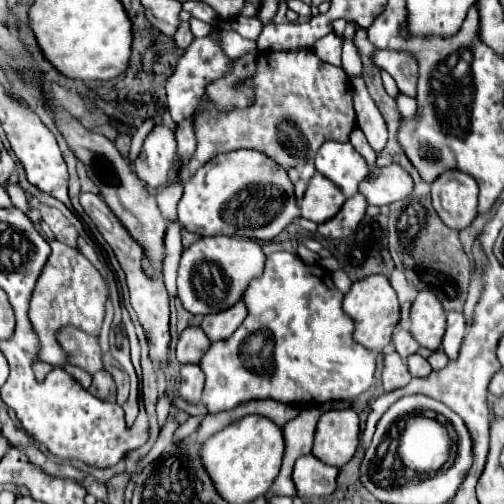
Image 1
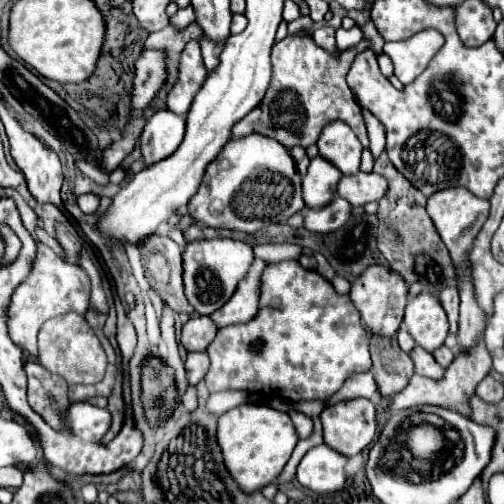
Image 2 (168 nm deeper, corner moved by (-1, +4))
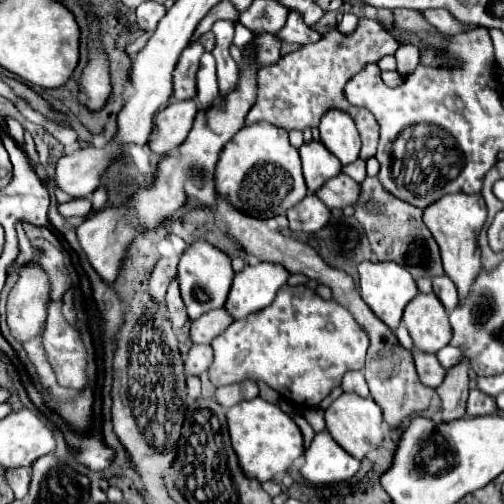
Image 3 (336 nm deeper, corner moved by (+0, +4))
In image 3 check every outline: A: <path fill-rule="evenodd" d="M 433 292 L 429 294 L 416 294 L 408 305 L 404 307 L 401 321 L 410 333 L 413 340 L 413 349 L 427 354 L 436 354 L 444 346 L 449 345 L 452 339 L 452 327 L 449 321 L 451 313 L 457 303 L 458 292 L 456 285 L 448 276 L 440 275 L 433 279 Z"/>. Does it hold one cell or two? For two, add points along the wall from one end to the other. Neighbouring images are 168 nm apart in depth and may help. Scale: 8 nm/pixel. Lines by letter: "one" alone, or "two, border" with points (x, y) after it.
A: two, border (432, 293), (439, 299), (439, 302), (448, 313)

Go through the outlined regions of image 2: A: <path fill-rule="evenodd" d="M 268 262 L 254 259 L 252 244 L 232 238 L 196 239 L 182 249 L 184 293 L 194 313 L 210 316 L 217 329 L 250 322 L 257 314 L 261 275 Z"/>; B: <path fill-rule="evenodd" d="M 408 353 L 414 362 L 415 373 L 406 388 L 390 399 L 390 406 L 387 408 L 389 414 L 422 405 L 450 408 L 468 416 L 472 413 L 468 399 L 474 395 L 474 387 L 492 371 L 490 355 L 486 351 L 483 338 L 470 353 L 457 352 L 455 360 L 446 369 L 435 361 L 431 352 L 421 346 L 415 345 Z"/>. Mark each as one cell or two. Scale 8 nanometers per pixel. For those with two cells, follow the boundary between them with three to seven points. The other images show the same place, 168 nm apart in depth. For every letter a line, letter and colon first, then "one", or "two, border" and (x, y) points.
A: two, border (254, 259), (228, 299), (209, 315)
B: two, border (446, 369), (439, 380), (431, 380), (426, 376), (415, 373)

